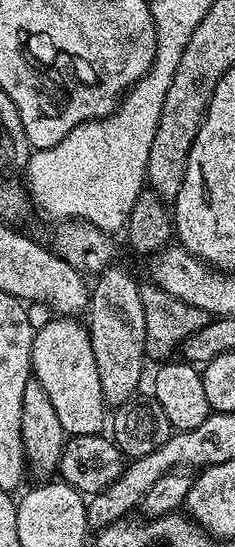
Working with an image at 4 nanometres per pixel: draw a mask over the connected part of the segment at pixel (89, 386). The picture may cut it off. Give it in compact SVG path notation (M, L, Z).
M54 317L42 328L35 330L30 365L33 378L47 391L52 407L59 416L61 426L69 436L99 434L103 429L108 406L103 399L103 388L96 368L96 359L92 352L90 332L85 324L72 317Z

